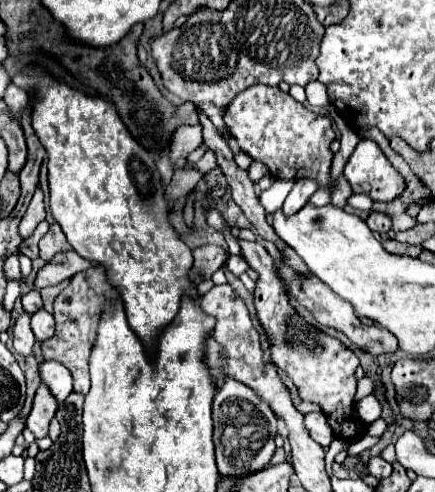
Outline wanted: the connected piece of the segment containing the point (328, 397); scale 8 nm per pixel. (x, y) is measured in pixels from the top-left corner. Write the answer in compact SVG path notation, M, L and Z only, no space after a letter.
M239 241L239 245L243 251L243 259L249 263L249 267L253 267L259 273L255 289L255 309L257 319L263 325L269 339L271 361L289 375L303 401L311 401L321 407L335 437L347 441L357 439L359 435L365 433L367 427L361 419L357 419L357 413L353 411L355 407L353 397L357 391L355 369L359 365L357 355L349 347L345 347L337 337L321 333L317 327L309 325L303 317L297 315L287 297L283 281L277 277L273 259L261 243Z

